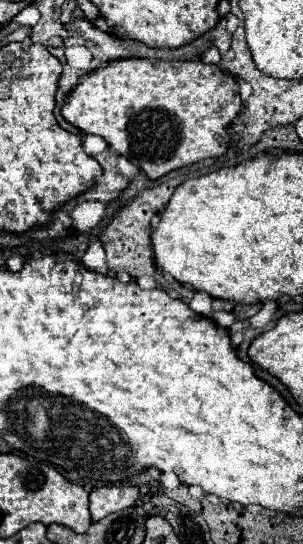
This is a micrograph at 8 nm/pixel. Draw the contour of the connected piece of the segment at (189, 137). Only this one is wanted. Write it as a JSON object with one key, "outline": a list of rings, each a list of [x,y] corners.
{"outline":[[[120,58],[92,70],[74,86],[62,108],[62,116],[86,134],[102,136],[114,152],[126,156],[148,178],[160,178],[170,170],[194,164],[226,152],[228,126],[238,116],[242,100],[232,74],[200,60],[190,62],[150,62],[146,58]]]}

